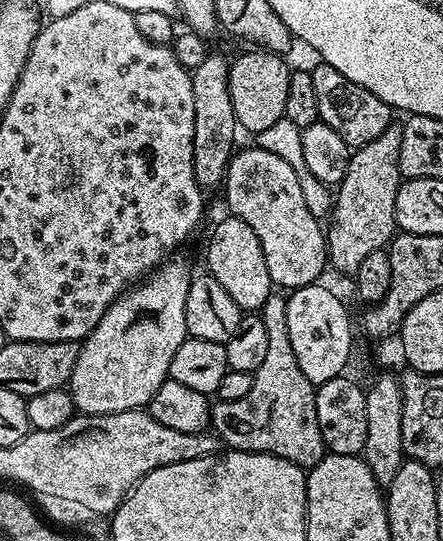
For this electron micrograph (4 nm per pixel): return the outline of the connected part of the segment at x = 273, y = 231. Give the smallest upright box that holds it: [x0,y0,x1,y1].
[225,144,329,292]

